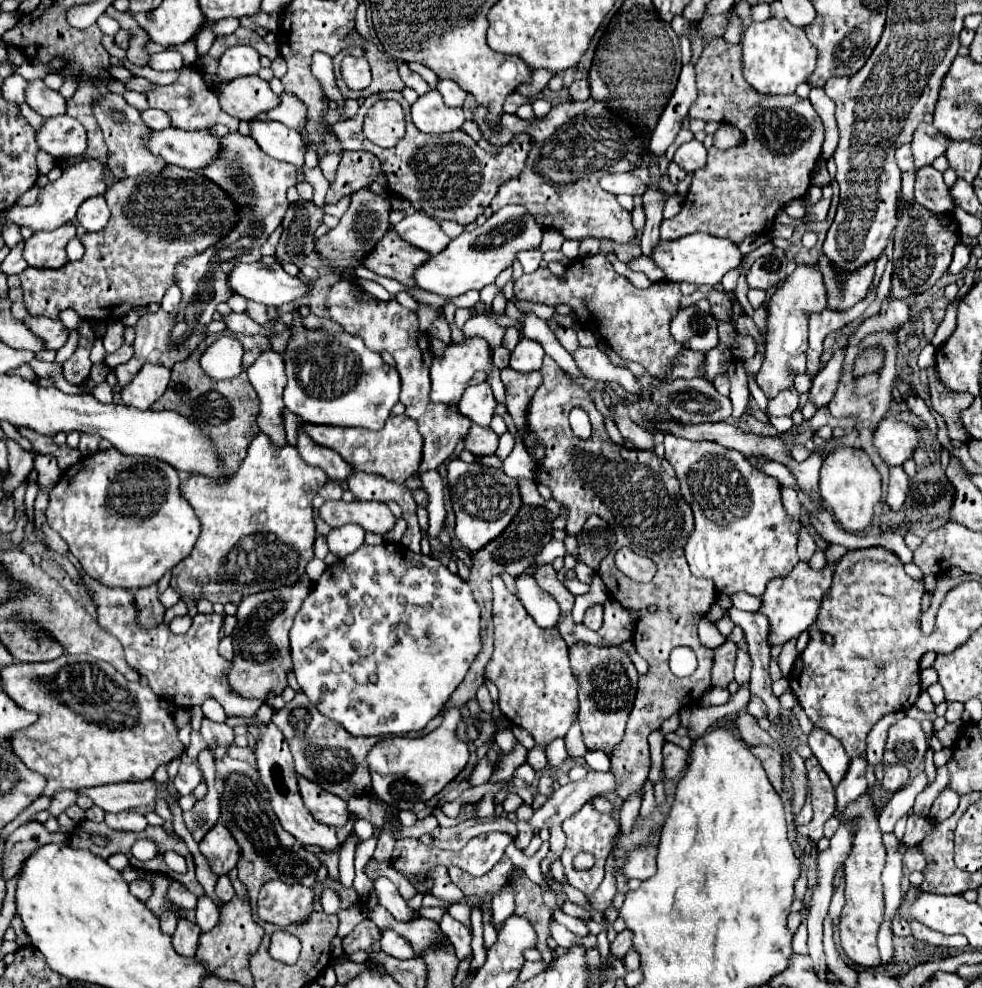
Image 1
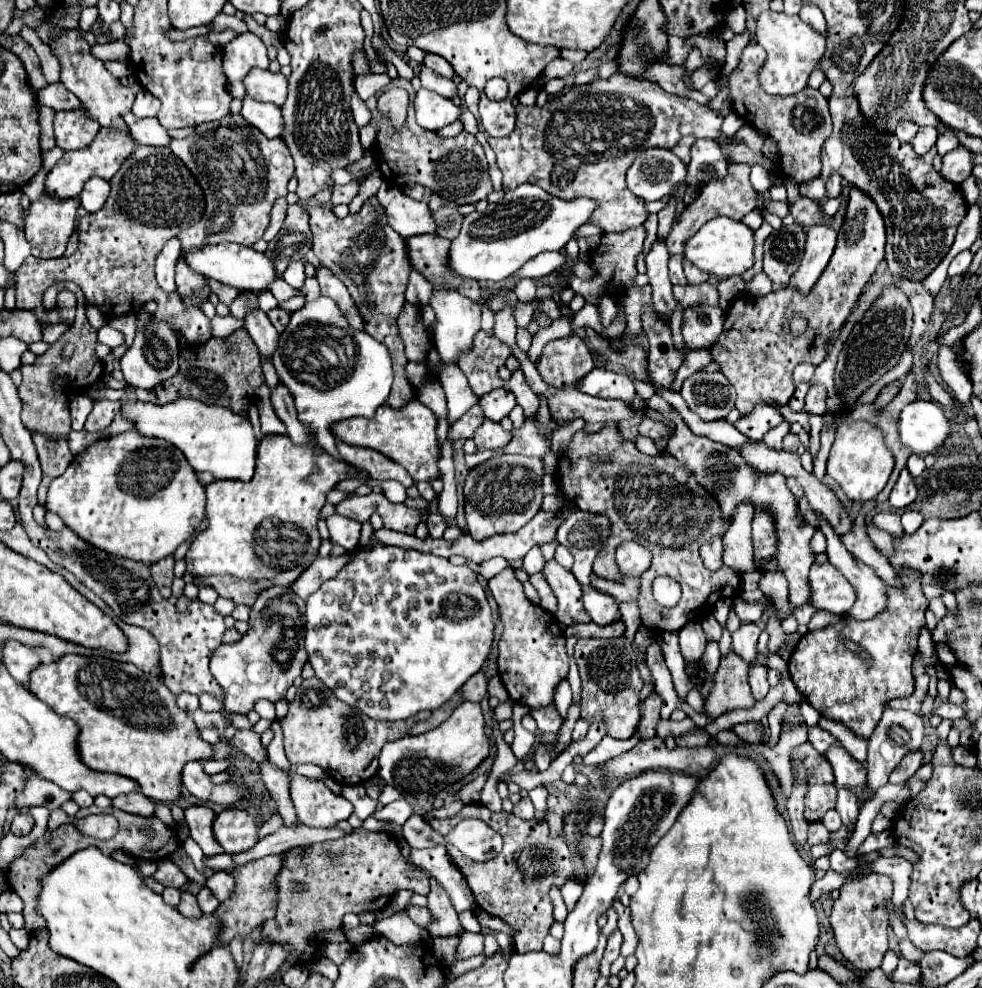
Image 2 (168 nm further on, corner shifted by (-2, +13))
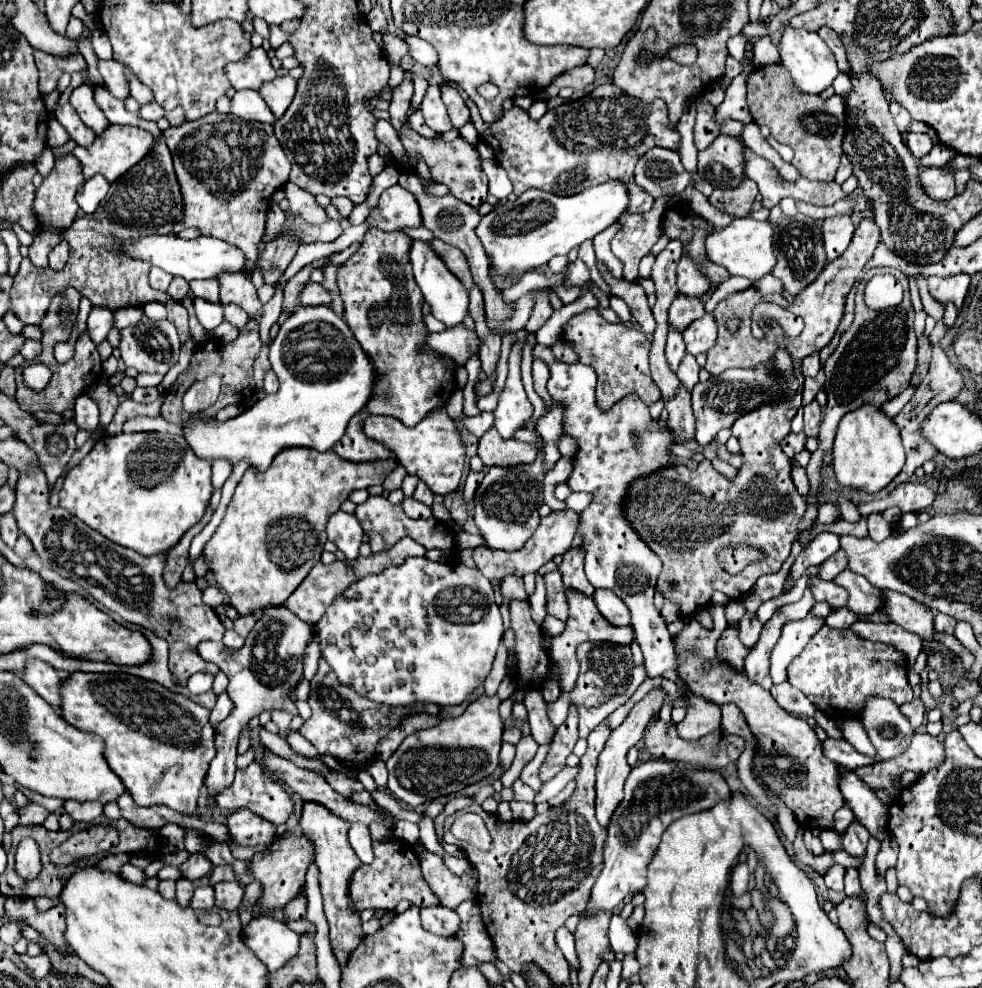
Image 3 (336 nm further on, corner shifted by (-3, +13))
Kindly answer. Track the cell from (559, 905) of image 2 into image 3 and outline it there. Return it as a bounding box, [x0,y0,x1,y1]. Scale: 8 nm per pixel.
[557,925,579,969]

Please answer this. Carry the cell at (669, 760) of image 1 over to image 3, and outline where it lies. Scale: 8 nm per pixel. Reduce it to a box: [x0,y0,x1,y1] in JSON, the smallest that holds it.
[677,695,721,741]

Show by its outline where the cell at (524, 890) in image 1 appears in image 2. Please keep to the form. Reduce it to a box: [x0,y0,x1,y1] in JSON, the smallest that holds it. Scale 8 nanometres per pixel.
[429,791,602,953]

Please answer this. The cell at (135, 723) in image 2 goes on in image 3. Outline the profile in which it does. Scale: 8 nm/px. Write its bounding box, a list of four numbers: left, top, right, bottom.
[61,673,215,813]

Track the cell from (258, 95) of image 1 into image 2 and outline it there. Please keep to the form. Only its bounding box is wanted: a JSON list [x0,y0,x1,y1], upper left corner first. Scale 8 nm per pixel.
[244,69,286,107]

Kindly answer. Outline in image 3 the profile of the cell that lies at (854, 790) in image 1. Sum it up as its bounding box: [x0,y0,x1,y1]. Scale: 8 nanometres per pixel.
[843,819,869,857]

